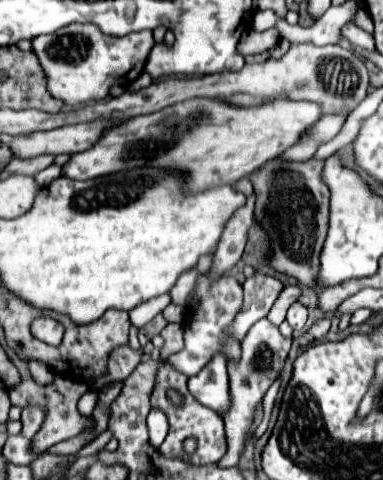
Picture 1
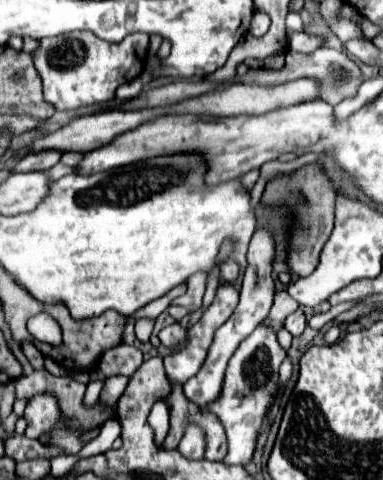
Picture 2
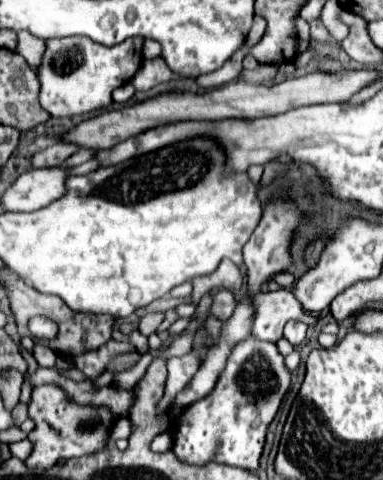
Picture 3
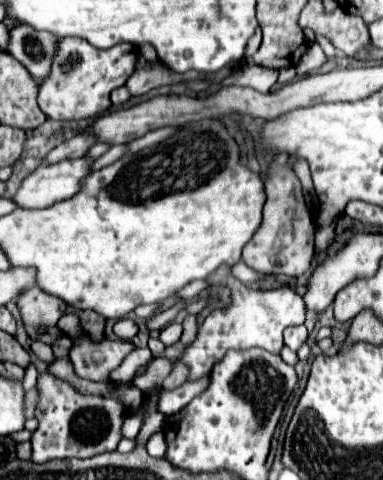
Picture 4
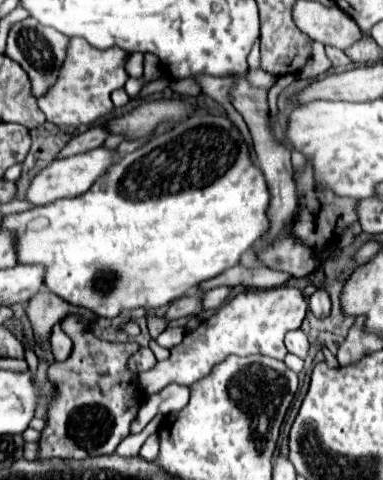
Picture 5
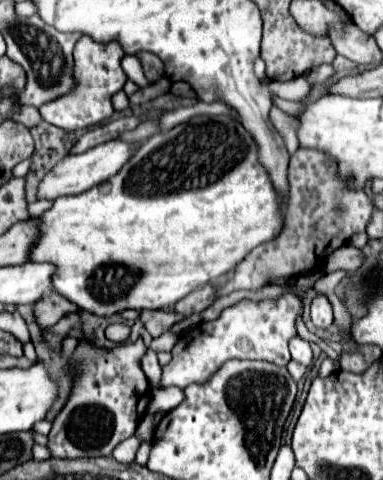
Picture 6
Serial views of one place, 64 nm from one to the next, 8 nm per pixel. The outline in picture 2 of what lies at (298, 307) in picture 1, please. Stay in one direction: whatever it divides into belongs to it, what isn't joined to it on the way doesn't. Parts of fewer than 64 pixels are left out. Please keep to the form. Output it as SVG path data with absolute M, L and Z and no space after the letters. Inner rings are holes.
M298 310L298 312L290 314L290 316L286 318L284 328L286 328L294 338L300 338L300 336L302 336L302 332L304 332L304 328L306 328L306 318L304 318L302 310Z

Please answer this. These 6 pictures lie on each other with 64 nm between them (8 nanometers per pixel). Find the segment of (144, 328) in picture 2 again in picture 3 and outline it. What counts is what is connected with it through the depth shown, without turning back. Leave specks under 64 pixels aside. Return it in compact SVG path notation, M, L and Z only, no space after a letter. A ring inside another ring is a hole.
M158 312L158 314L148 314L148 316L144 316L144 318L140 320L138 330L140 330L144 336L150 336L150 334L154 334L154 332L158 330L158 326L162 324L162 320L164 320L164 314L162 314L162 312Z

